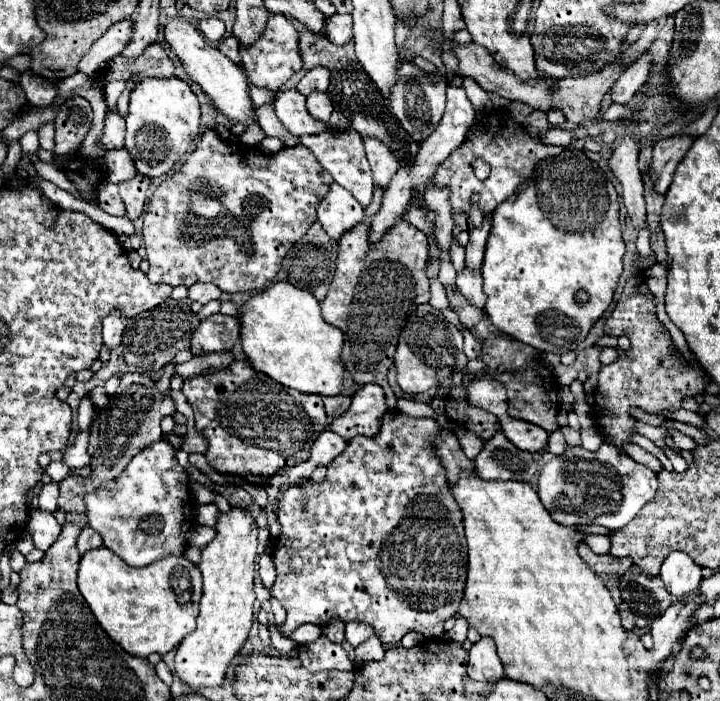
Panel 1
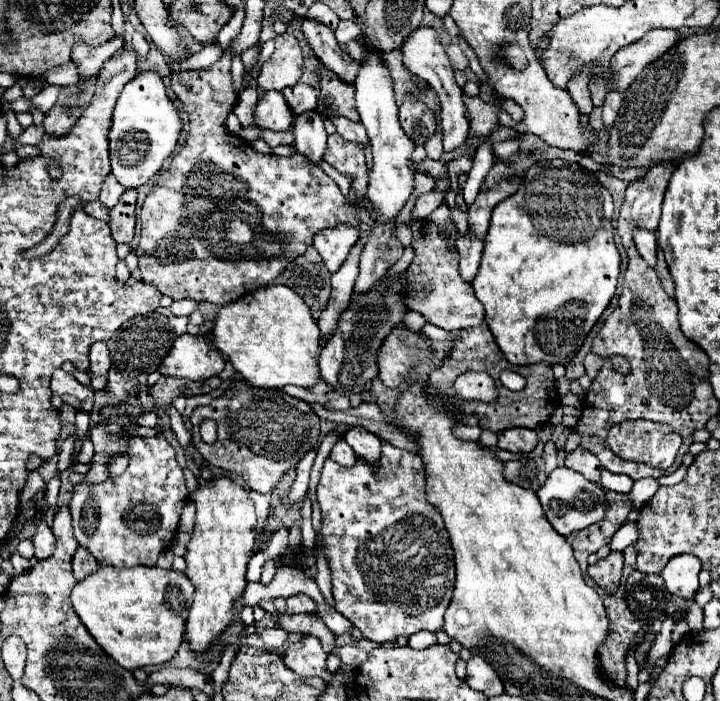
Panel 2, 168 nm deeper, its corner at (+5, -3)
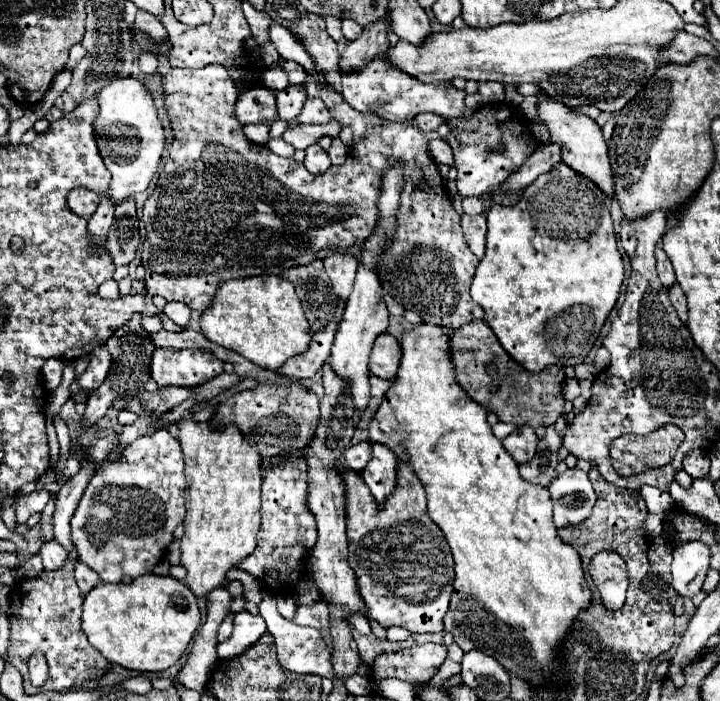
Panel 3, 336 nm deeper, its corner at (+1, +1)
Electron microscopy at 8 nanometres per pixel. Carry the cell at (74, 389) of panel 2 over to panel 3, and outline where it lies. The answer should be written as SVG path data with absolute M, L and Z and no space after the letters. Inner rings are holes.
M47 359L47 365L41 369L41 379L47 389L57 389L63 379L63 361L61 359Z

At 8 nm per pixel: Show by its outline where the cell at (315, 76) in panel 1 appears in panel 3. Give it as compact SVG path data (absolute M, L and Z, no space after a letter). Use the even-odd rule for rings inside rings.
M289 85L283 91L277 91L279 119L285 119L285 121L295 119L303 107L303 99L307 99L307 91L305 87L299 87L299 85Z

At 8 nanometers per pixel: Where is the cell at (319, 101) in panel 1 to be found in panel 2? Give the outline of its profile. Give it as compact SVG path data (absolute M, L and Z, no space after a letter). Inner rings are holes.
M307 111L307 115L299 115L293 125L295 131L295 149L305 155L309 163L319 165L325 155L327 133L323 127L323 117L317 111Z

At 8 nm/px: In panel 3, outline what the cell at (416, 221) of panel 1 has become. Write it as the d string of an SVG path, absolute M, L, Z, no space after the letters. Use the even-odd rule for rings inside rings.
M335 137L335 139L333 139L333 145L331 145L331 149L329 149L331 163L333 163L333 165L343 165L345 159L347 159L347 153L349 153L349 149L341 143L339 137Z

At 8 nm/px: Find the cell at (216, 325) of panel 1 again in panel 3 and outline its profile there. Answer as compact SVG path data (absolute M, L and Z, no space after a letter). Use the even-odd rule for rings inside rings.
M161 347L151 359L151 377L159 387L203 385L223 373L223 361L201 349Z

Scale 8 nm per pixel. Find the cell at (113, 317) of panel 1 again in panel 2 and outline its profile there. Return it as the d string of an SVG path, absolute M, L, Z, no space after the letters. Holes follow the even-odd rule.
M103 341L95 343L89 351L89 371L91 375L107 375L111 367L111 359L109 359L109 349Z

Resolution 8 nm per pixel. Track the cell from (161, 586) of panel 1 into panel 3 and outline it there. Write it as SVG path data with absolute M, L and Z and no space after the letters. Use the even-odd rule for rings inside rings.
M141 575L131 583L99 583L83 601L83 633L109 663L135 671L167 671L185 653L199 627L193 591L175 577Z

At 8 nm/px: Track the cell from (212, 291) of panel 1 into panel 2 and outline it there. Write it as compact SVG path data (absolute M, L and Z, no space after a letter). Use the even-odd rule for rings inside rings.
M181 299L181 301L173 301L171 305L171 313L173 315L183 315L183 317L189 317L193 311L195 311L197 303L193 299Z

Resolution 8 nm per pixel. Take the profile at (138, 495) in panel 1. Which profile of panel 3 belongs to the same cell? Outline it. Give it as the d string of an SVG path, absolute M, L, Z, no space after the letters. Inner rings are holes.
M159 429L135 439L123 453L123 459L97 471L89 481L79 507L71 519L73 543L79 559L95 569L105 583L119 583L123 575L139 577L151 573L155 563L165 557L173 531L185 519L185 461L179 441L167 431Z

